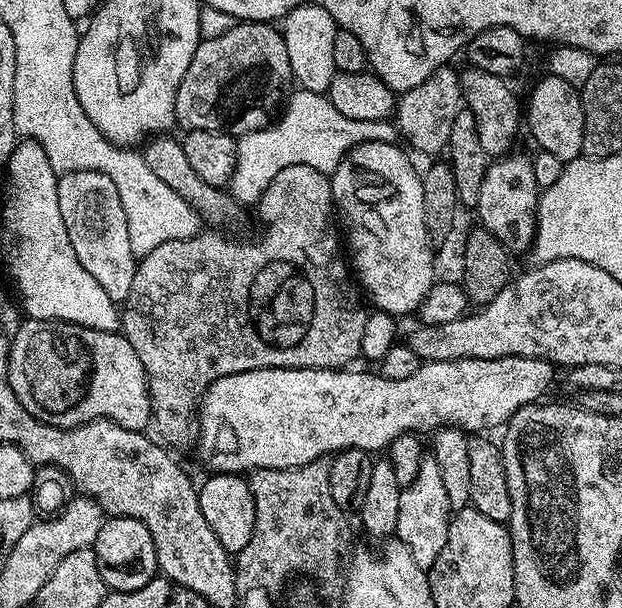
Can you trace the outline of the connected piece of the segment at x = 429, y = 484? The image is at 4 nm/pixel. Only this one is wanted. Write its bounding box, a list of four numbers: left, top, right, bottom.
[396,464,452,568]

